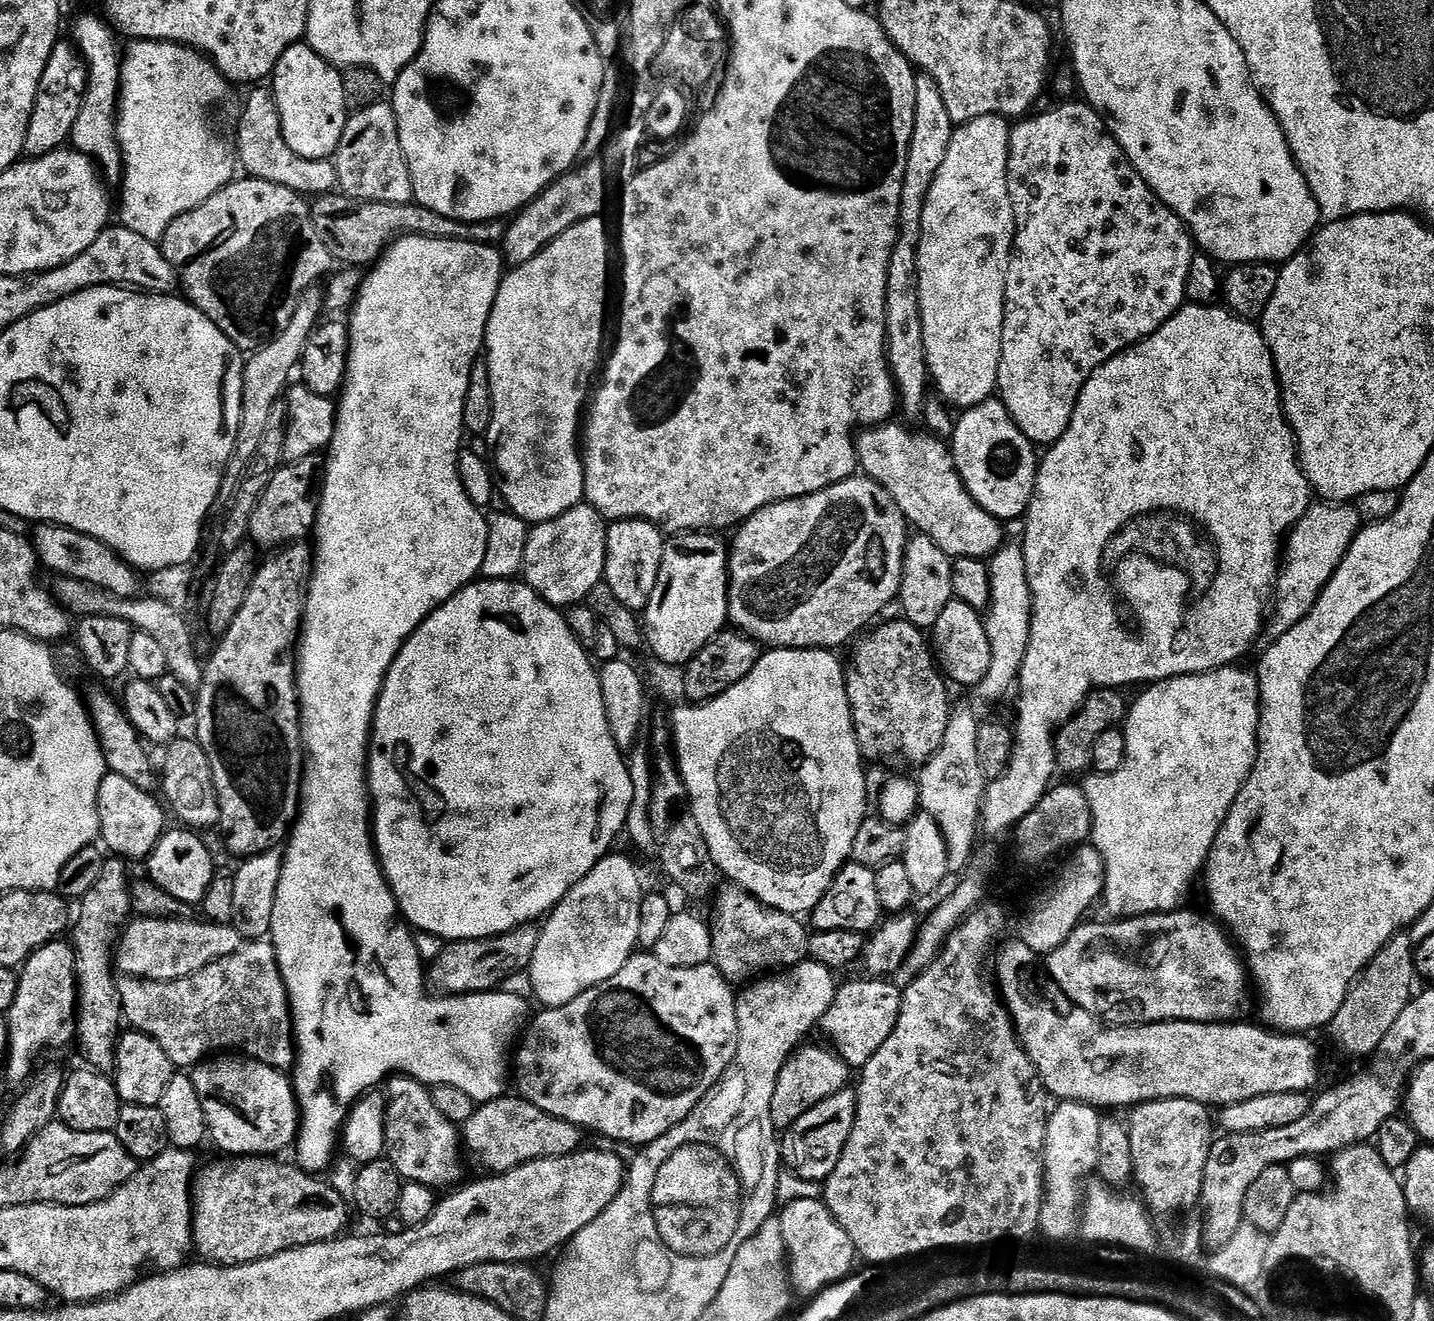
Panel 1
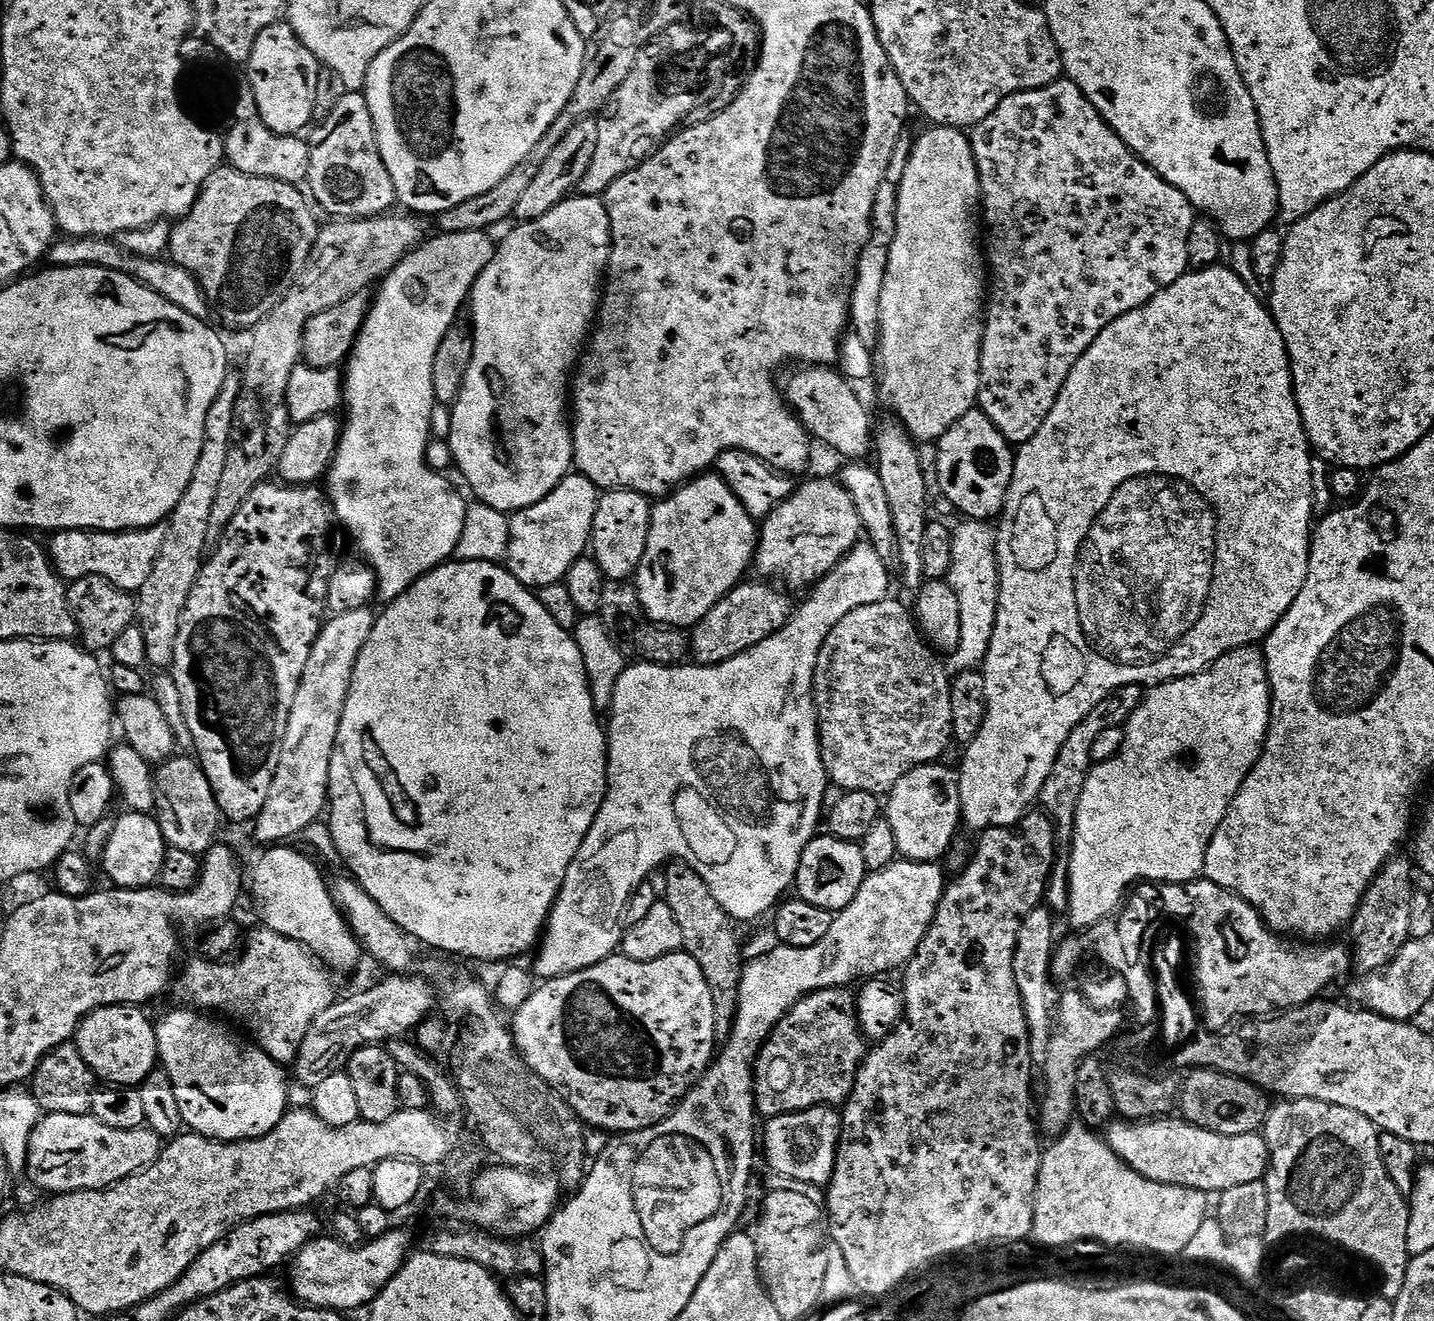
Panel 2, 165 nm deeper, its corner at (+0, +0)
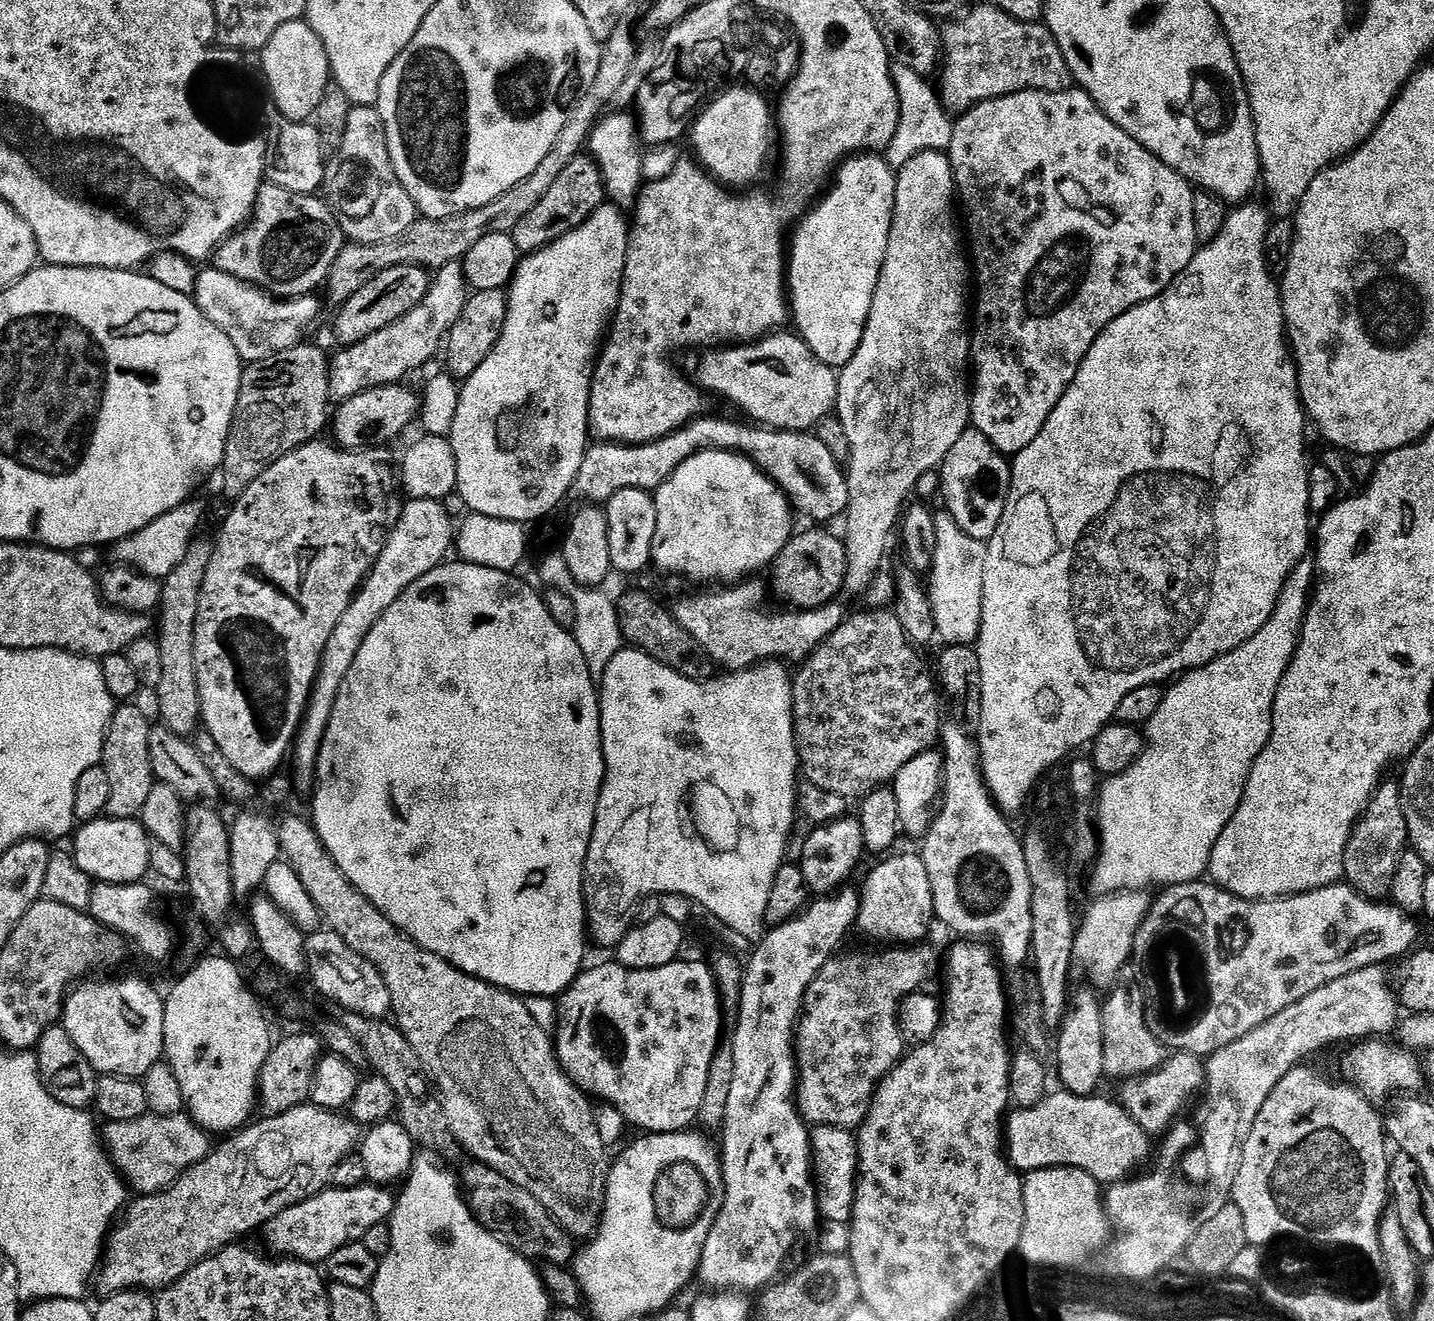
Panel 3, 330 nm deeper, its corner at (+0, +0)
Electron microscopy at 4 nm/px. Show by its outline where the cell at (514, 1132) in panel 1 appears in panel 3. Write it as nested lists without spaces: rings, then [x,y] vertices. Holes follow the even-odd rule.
[[[309,1102],[285,1112],[277,1111],[269,1120],[257,1119],[229,1135],[213,1147],[190,1170],[186,1170],[173,1184],[152,1196],[141,1195],[127,1205],[122,1219],[111,1229],[98,1272],[104,1294],[139,1290],[163,1290],[195,1264],[235,1244],[247,1232],[263,1229],[270,1218],[282,1210],[316,1196],[332,1184],[332,1175],[347,1156],[357,1151],[362,1140],[362,1128],[355,1120],[345,1118],[336,1110],[318,1108]]]

